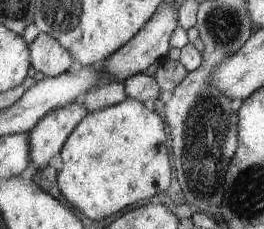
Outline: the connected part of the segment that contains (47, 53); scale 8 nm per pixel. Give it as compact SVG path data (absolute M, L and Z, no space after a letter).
M40 33L31 46L32 66L46 77L66 73L75 60L71 53L45 33Z

